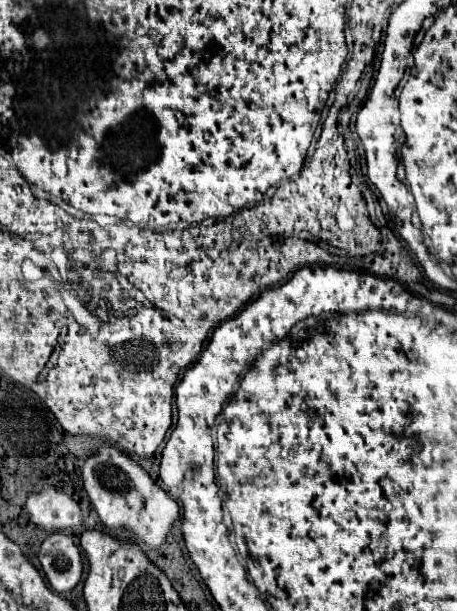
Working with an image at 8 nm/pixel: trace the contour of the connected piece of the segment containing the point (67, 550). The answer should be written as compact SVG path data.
M55 532L47 536L39 550L39 562L47 576L49 586L59 594L71 592L81 580L83 574L81 552L67 534Z

